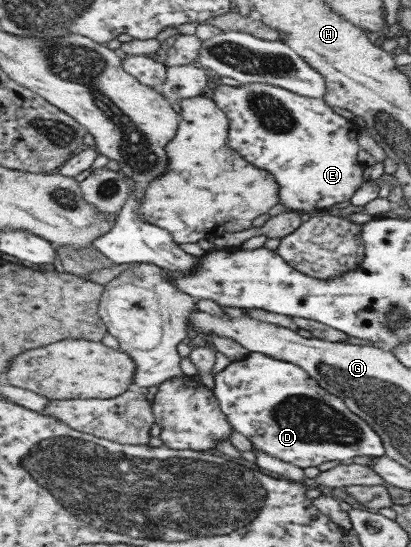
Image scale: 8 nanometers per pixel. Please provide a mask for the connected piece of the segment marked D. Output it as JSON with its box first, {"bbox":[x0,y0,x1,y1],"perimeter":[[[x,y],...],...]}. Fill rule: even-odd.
{"bbox":[213,352,387,469],"perimeter":[[[251,352],[247,360],[233,362],[226,369],[215,373],[213,389],[235,431],[248,437],[256,450],[268,453],[271,457],[286,463],[308,469],[328,461],[342,463],[354,457],[380,458],[387,455],[381,434],[369,422],[354,413],[342,398],[330,394],[321,387],[302,366],[281,361],[280,358],[270,357],[264,353]]]}

